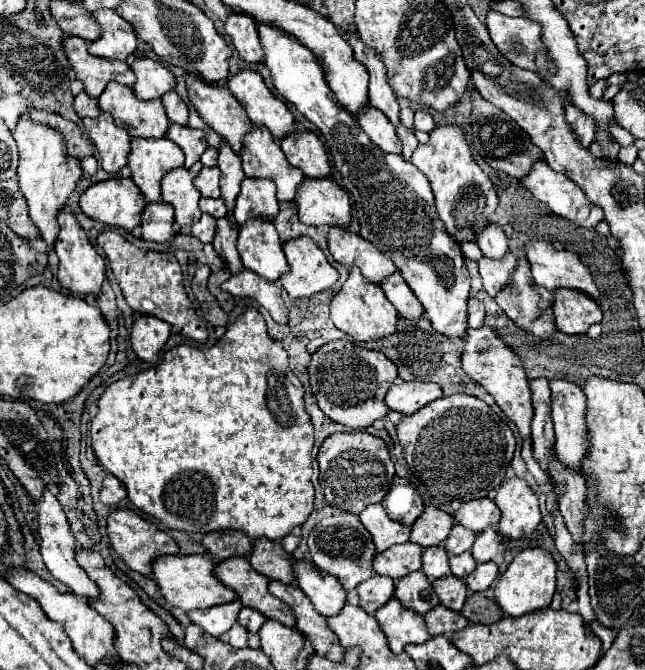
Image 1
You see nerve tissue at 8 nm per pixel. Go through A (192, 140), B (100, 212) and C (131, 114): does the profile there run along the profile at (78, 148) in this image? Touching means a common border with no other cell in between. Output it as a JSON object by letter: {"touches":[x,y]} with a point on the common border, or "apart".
{"A":"apart","B":"apart","C":"apart"}

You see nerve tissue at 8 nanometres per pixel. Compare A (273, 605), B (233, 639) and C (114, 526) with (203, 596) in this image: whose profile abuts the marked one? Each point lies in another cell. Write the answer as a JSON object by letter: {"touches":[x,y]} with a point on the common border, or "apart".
{"A":{"touches":[224,583]},"B":"apart","C":{"touches":[159,557]}}

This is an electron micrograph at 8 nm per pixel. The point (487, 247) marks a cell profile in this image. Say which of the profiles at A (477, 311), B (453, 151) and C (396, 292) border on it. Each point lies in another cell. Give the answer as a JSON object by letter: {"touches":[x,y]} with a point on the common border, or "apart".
{"A":"apart","B":{"touches":[480,230]},"C":"apart"}

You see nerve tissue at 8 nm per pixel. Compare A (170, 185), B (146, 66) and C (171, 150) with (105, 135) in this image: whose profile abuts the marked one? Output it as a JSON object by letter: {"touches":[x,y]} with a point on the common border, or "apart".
{"A":"apart","B":"apart","C":{"touches":[130,151]}}

